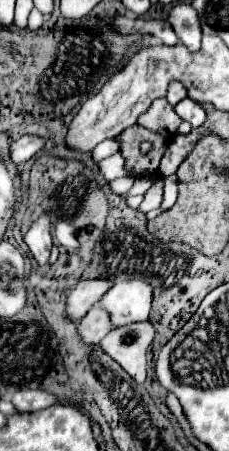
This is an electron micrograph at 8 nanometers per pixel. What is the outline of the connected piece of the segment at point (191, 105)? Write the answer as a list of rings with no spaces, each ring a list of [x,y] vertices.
[[[190,98],[180,100],[180,102],[174,106],[174,112],[178,112],[178,116],[180,116],[184,122],[188,122],[192,128],[198,128],[198,126],[204,124],[204,120],[206,120],[204,108],[202,108],[198,102],[190,100]]]

